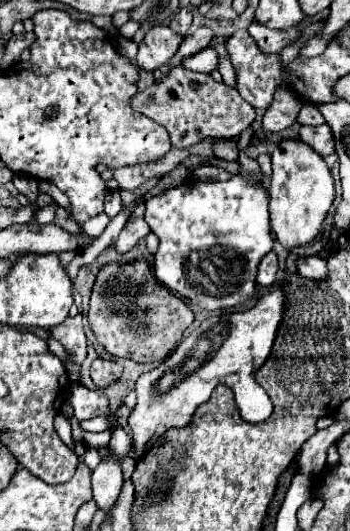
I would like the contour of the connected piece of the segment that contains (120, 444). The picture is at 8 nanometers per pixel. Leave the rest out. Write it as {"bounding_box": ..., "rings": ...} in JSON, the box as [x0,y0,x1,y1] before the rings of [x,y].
{"bounding_box":[109,425,131,457],"rings":[[[117,425],[117,427],[113,429],[113,433],[111,433],[111,441],[109,441],[111,451],[113,451],[115,455],[119,455],[119,457],[125,457],[125,453],[129,451],[129,445],[131,445],[131,437],[129,437],[129,433],[127,433],[121,425]]]}

